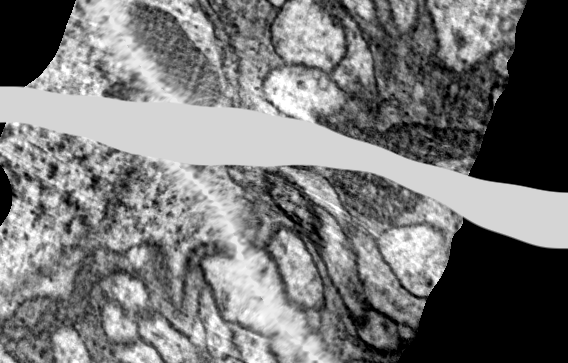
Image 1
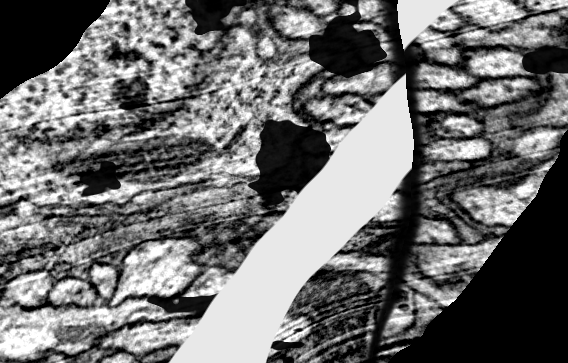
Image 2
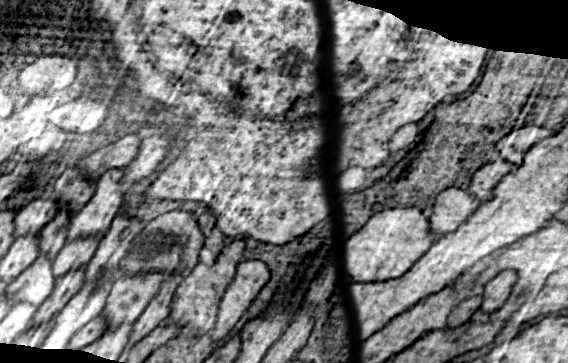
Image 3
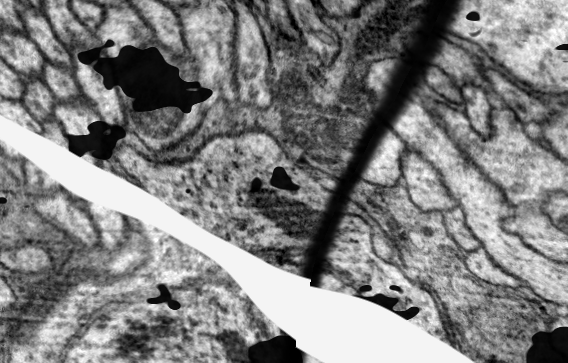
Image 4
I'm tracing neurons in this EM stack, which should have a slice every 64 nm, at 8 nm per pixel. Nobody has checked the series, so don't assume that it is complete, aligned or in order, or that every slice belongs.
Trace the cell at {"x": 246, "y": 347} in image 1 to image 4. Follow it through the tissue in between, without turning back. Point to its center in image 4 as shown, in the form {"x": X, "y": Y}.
{"x": 122, "y": 30}

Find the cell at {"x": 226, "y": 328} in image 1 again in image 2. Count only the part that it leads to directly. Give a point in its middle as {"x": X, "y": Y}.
{"x": 370, "y": 80}

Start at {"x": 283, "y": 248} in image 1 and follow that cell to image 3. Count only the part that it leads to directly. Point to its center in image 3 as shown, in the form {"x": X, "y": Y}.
{"x": 252, "y": 274}

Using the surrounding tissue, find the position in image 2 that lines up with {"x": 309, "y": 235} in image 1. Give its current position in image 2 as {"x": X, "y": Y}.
{"x": 368, "y": 231}

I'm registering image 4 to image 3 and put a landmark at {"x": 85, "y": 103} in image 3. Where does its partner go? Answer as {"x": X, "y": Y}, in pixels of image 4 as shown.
{"x": 33, "y": 279}

